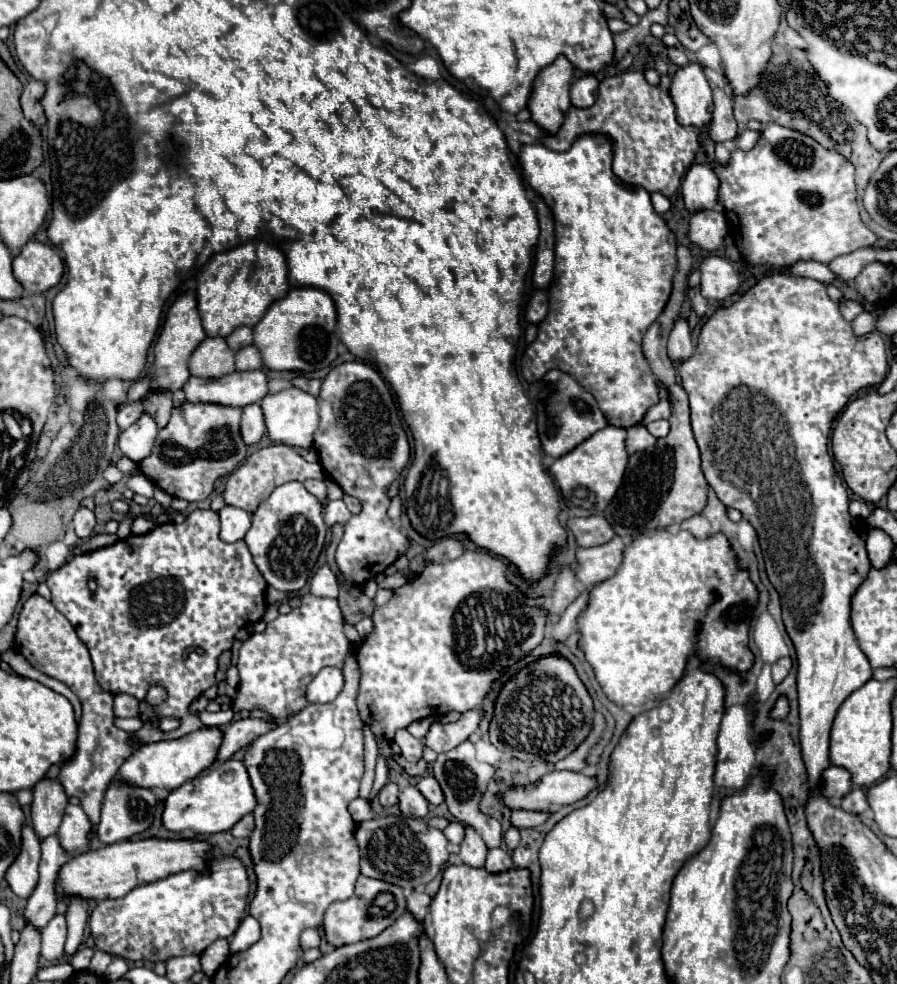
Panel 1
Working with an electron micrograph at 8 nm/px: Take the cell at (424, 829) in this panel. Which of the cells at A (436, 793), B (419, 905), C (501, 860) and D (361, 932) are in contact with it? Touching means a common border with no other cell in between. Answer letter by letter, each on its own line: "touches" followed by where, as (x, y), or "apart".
A: apart
B: touches (414, 889)
C: apart
D: touches (386, 881)

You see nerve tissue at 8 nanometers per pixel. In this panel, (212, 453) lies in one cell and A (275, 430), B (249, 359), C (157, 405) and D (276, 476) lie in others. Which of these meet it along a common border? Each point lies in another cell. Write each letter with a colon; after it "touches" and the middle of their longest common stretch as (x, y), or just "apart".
A: apart
B: apart
C: touches (168, 420)
D: touches (238, 466)

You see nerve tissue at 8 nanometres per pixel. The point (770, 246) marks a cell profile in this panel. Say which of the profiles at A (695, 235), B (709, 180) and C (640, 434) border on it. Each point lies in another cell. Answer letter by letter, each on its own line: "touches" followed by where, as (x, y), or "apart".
A: touches (726, 220)
B: touches (718, 186)
C: apart

